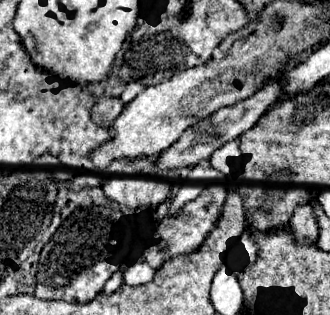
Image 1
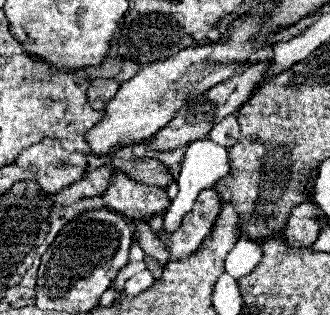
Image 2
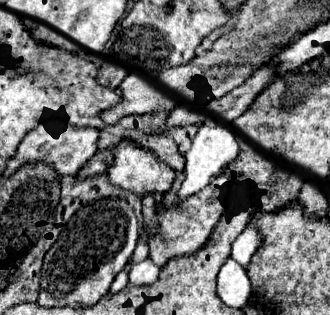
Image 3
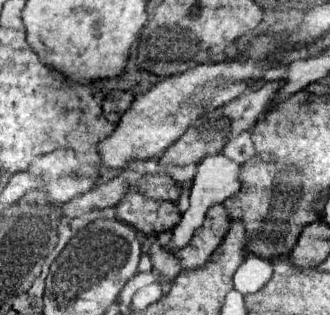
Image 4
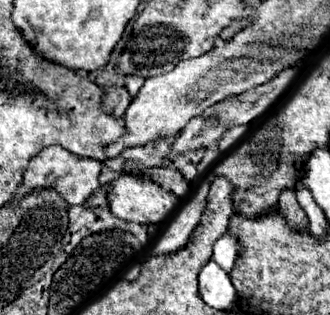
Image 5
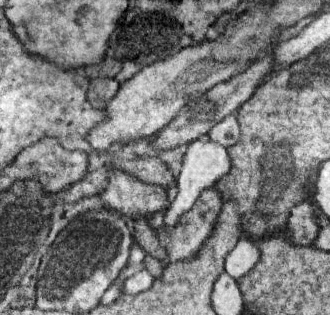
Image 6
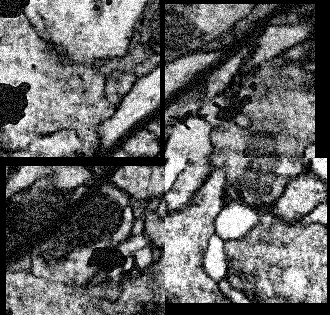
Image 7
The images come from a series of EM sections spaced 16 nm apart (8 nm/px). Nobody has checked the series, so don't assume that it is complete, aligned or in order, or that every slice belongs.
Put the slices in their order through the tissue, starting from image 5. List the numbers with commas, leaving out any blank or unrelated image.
5, 3, 1, 6, 2, 4, 7

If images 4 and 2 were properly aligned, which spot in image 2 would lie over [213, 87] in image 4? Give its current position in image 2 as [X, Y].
[197, 72]

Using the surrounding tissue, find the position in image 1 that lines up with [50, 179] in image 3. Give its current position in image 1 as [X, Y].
[47, 180]

